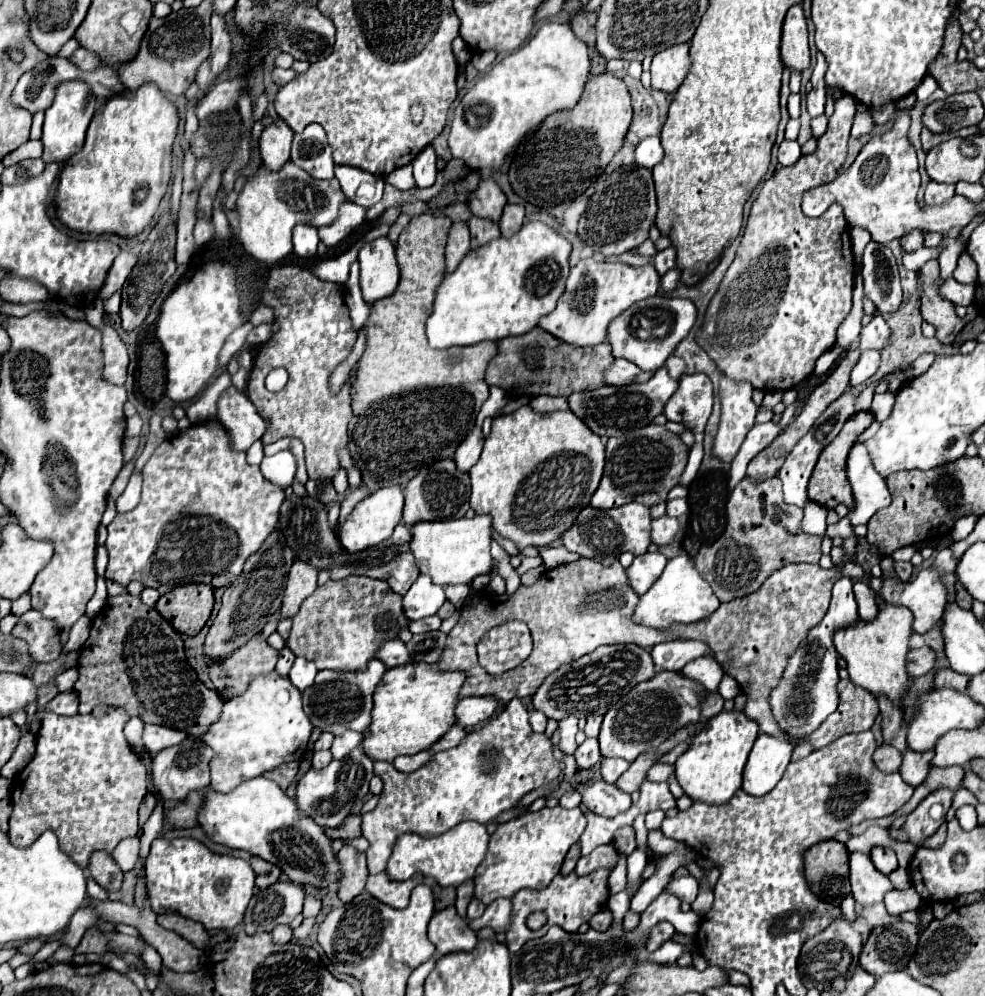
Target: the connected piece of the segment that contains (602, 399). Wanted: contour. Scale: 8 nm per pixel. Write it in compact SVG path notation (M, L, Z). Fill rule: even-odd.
M660 367L654 377L646 383L636 385L624 385L624 387L612 387L604 385L602 389L596 389L592 393L572 393L568 397L570 409L600 437L618 437L620 431L630 433L634 429L642 429L652 423L656 415L662 413L672 393L676 393L678 381L672 379L666 371L666 367Z

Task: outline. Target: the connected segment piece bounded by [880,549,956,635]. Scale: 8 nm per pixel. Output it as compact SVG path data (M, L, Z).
M942 549L942 551L936 553L936 559L932 561L930 567L920 569L918 577L912 583L904 583L902 587L894 587L890 583L884 583L884 589L882 589L880 595L890 605L908 607L914 613L914 631L922 635L942 619L942 613L946 609L946 603L948 603L948 589L946 589L946 585L942 581L942 573L950 573L952 569L956 569L956 559L952 557L950 549Z

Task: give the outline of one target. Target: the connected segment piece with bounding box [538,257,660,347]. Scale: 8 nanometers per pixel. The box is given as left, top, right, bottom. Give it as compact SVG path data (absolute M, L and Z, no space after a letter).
M592 257L582 259L572 267L568 279L566 279L566 291L558 299L558 307L540 319L538 327L546 329L554 337L586 347L586 345L598 345L606 341L606 327L618 313L626 311L630 305L654 297L658 293L660 275L654 267L654 263L646 263L642 267L632 267L626 263L608 263L608 261L596 261Z

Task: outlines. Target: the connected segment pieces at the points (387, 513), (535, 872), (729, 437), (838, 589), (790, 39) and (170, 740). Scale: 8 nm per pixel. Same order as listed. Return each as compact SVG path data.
M386 487L386 489L380 489L376 493L372 493L370 497L362 499L354 511L348 515L346 523L338 529L338 539L342 543L342 547L354 555L366 547L374 547L382 541L386 541L394 527L400 523L400 515L402 515L402 507L404 507L404 493L400 487Z
M560 805L554 809L544 807L540 811L526 813L518 819L502 823L492 833L490 851L484 863L478 867L474 879L476 883L474 895L484 905L490 905L494 899L514 897L520 889L544 889L560 873L568 849L578 841L584 827L586 819L580 807L562 809Z
M730 377L720 379L722 417L714 441L714 455L724 461L732 461L754 425L758 407L750 399L752 391L754 387L748 381L730 381Z
M842 577L836 581L832 589L832 603L826 617L814 629L810 629L808 637L790 657L782 683L770 695L774 717L778 719L780 727L788 731L792 737L812 733L828 715L832 715L838 709L836 683L840 677L838 677L838 651L834 649L834 633L838 629L854 625L856 621L858 621L858 605L854 599L852 581L848 577Z
M792 5L786 13L784 27L782 27L782 47L780 55L786 67L794 71L804 71L810 65L810 51L808 51L808 27L802 5Z
M146 725L144 735L142 735L144 747L150 755L160 753L162 749L174 747L174 745L182 743L182 739L186 739L186 733L180 733L176 729L164 727L164 725Z

